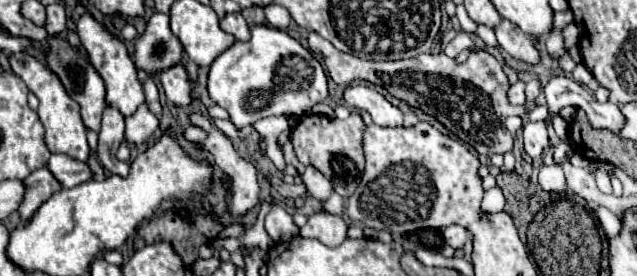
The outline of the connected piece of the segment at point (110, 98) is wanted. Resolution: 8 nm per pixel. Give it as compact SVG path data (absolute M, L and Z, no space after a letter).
M81 16L77 20L77 26L75 26L75 32L89 56L89 62L93 64L93 68L99 72L99 76L103 78L105 82L105 88L107 88L107 106L113 106L117 108L123 116L131 116L139 104L145 102L145 96L143 96L143 88L141 88L141 82L137 78L137 68L127 52L127 46L121 38L117 38L115 34L111 34L101 22L97 22L93 16Z

